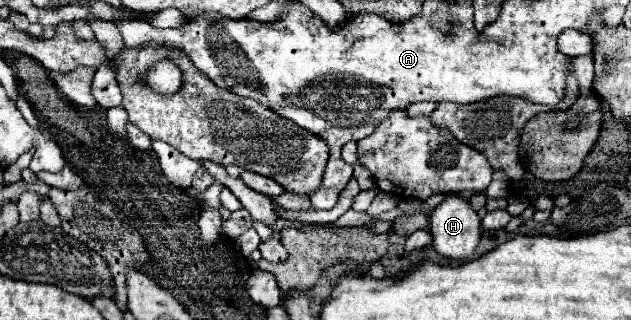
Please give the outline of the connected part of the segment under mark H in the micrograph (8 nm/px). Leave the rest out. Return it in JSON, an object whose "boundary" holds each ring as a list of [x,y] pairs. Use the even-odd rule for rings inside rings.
{"boundary":[[[449,194],[437,208],[435,212],[429,216],[429,234],[433,236],[433,248],[437,254],[441,254],[443,258],[449,260],[465,260],[473,254],[473,250],[479,244],[481,238],[481,222],[477,212],[473,212],[469,208],[469,204],[453,194]]]}

